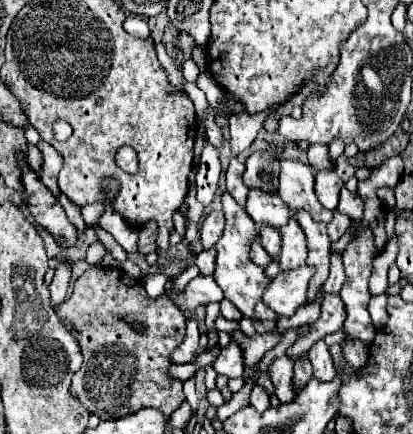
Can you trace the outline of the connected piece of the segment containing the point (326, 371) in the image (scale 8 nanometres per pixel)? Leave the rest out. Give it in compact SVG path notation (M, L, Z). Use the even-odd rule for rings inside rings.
M316 341L312 345L312 349L308 351L308 359L312 363L314 379L318 379L318 381L332 381L336 371L334 371L334 363L330 359L330 353L328 353L328 345L324 341Z

